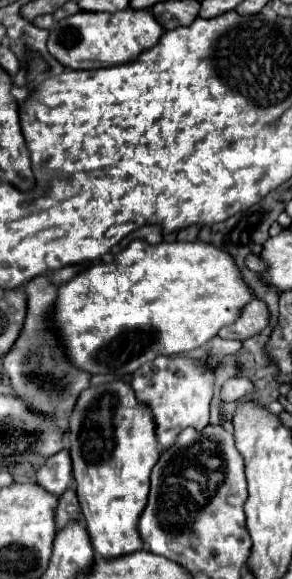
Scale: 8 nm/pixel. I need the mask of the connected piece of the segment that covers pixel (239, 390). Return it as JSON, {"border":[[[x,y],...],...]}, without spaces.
{"border":[[[237,377],[237,379],[231,379],[223,385],[223,391],[221,391],[221,397],[225,403],[229,401],[237,401],[245,395],[253,395],[255,393],[255,385],[253,381],[245,379],[245,377]]]}

